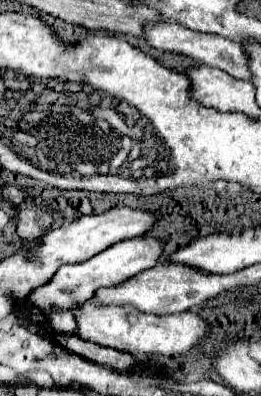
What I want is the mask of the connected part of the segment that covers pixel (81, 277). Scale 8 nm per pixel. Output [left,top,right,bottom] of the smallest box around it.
[26,236,162,328]

